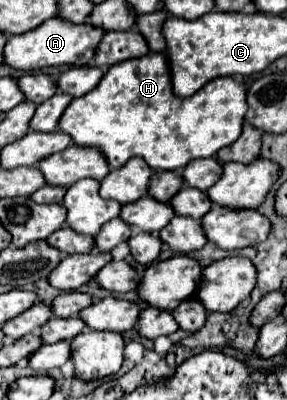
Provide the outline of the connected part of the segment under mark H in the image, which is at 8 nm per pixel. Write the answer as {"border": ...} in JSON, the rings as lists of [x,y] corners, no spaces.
{"border":[[[145,54],[137,60],[125,60],[111,66],[101,82],[87,92],[85,96],[73,98],[61,116],[59,130],[73,138],[75,146],[81,148],[97,148],[105,158],[109,168],[117,170],[129,158],[143,158],[153,170],[179,170],[185,168],[195,158],[211,158],[223,146],[231,146],[241,136],[243,116],[247,112],[245,102],[247,86],[243,82],[235,82],[231,76],[215,78],[207,82],[197,94],[189,98],[177,98],[171,92],[171,74],[165,54]]]}

